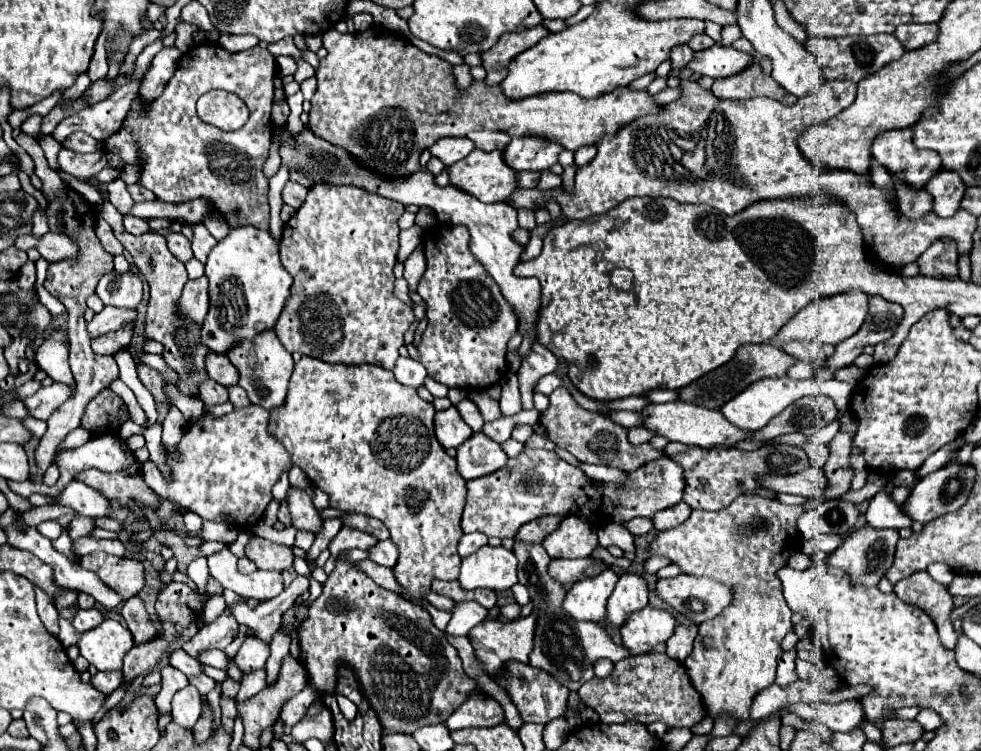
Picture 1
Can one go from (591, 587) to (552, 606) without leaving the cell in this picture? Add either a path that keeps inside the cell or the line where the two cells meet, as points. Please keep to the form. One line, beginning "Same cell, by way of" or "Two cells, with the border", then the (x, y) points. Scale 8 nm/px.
Two cells, with the border (565, 593), (562, 608), (565, 613), (569, 614), (569, 617), (579, 621), (598, 623)

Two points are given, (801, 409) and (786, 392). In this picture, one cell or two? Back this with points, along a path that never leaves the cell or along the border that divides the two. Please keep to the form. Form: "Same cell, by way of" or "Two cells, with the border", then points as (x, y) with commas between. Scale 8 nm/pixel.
Two cells, with the border (752, 434), (755, 431), (764, 429), (776, 416), (780, 415), (780, 412), (783, 412), (796, 400), (809, 395), (822, 395)

